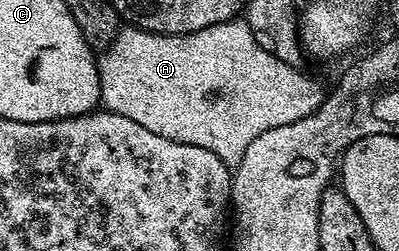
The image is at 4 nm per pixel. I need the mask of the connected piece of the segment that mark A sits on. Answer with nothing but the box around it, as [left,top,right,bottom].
[97,16,326,168]

